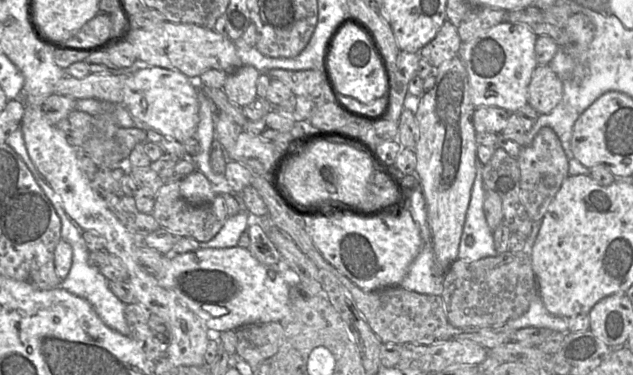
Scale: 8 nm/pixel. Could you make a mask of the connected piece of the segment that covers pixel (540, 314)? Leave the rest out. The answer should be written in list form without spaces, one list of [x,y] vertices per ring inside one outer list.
[[[538,291],[536,298],[532,300],[527,312],[516,319],[512,319],[506,322],[505,327],[512,327],[512,330],[519,330],[527,327],[538,327],[538,328],[548,328],[553,332],[561,332],[561,333],[569,332],[566,318],[557,317],[551,314],[544,306],[540,296],[538,295]]]

